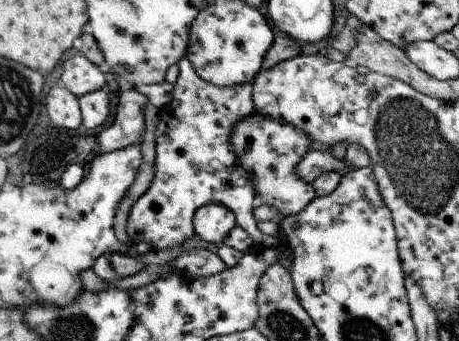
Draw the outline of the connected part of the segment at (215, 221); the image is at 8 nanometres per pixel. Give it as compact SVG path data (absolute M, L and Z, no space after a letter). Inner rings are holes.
M210 203L199 207L193 216L194 233L207 244L215 247L221 246L223 241L229 237L230 231L237 227L236 217L227 207L218 203Z

